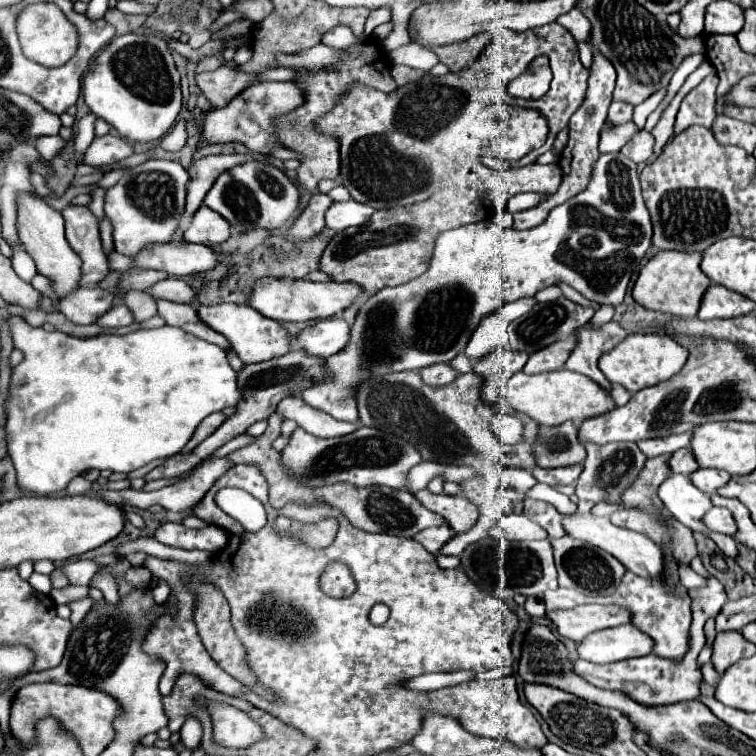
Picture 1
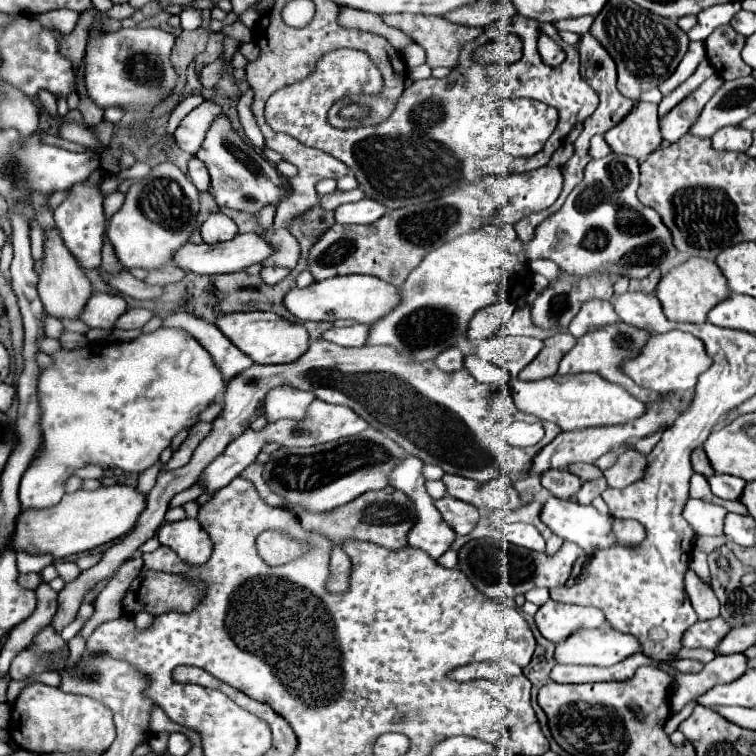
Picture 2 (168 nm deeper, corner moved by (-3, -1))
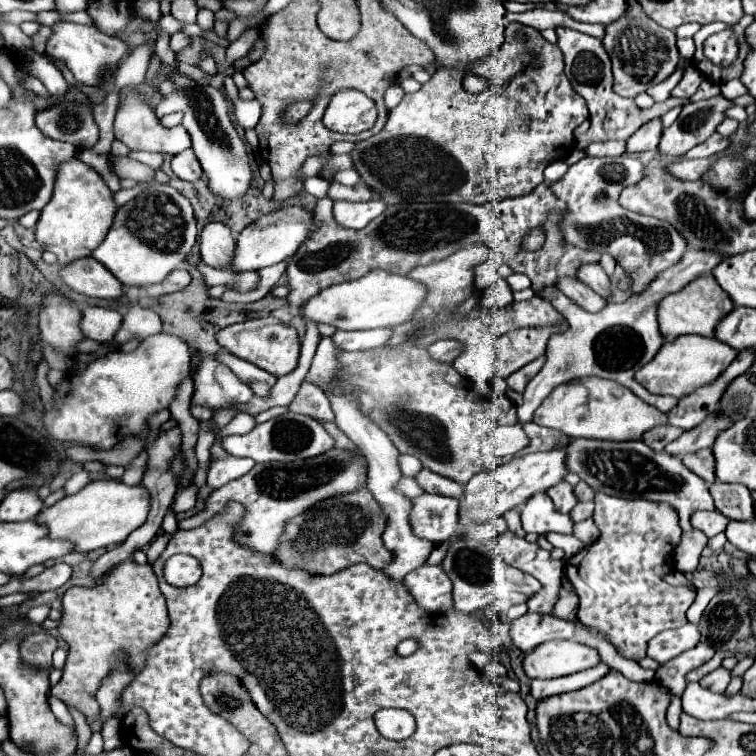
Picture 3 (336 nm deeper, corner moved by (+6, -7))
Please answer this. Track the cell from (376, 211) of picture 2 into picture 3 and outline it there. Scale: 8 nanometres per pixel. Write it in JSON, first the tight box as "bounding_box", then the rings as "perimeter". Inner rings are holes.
{"bounding_box":[333,199,387,229],"perimeter":[[[381,199],[359,201],[359,203],[335,201],[333,203],[333,215],[335,215],[337,223],[341,223],[343,227],[363,229],[369,221],[373,221],[375,217],[379,217],[385,211],[385,207],[387,205]]]}

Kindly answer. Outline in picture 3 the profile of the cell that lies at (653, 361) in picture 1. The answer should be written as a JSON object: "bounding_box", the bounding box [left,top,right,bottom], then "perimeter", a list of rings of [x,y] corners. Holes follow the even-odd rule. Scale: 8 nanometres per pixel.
{"bounding_box":[637,335,737,399],"perimeter":[[[681,335],[681,339],[675,339],[673,343],[663,343],[661,351],[653,357],[653,361],[637,371],[637,381],[657,395],[673,395],[681,399],[685,395],[691,395],[697,387],[713,383],[733,363],[737,355],[737,349],[715,337]]]}

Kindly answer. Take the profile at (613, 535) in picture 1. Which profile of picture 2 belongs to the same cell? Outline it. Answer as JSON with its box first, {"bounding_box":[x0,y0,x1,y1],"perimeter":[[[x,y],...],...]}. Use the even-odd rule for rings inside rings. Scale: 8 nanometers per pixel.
{"bounding_box":[540,497,632,555],"perimeter":[[[550,497],[542,505],[540,517],[558,537],[580,545],[588,555],[602,551],[602,549],[610,549],[610,547],[632,547],[632,545],[622,545],[616,539],[616,535],[612,533],[612,517],[598,513],[592,505],[578,505],[578,503],[572,503],[572,501],[562,501],[562,499]]]}

